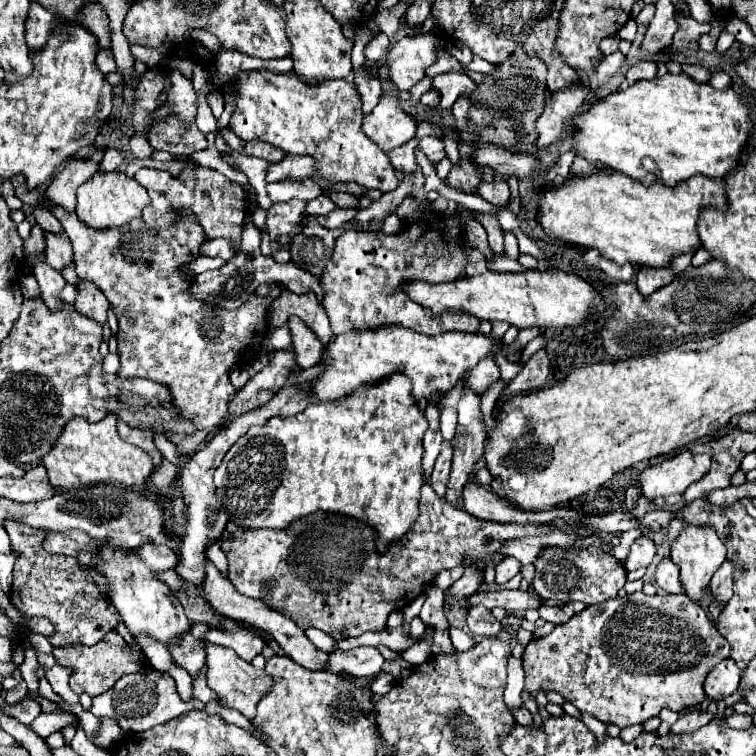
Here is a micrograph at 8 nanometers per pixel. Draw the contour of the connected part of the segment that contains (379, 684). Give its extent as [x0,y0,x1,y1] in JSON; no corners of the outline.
[371,674,395,696]

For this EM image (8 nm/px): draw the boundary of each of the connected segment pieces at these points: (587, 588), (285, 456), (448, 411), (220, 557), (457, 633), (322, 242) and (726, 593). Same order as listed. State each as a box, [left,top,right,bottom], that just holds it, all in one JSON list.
[[533,546,627,604],[215,374,427,552],[439,408,457,440],[205,538,227,574],[449,626,476,651],[291,222,341,276],[709,560,735,604]]

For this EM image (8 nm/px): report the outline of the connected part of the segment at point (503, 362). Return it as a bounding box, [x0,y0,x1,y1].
[497,354,521,382]

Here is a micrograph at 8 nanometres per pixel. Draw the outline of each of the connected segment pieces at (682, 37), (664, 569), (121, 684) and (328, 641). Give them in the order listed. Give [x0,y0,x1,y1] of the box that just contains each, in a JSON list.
[[665,10,710,52],[655,556,681,594],[93,666,203,734],[307,628,335,652]]

